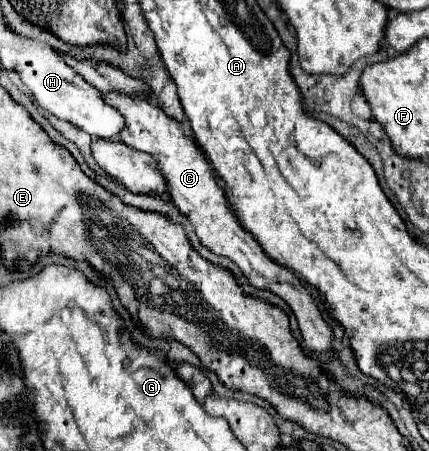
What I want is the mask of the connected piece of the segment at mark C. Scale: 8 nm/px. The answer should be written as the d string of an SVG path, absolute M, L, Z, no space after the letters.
M108 91L108 93L102 93L102 99L108 105L116 107L124 115L126 125L118 133L118 139L122 143L126 143L138 151L150 153L154 157L154 161L160 167L160 173L166 183L170 199L176 203L176 207L184 215L190 217L200 241L208 249L212 249L214 253L226 255L232 261L236 261L240 271L250 279L250 283L254 287L268 289L268 291L276 293L278 297L282 297L292 307L298 327L300 327L300 333L302 333L302 339L308 349L312 349L320 355L336 355L334 331L328 325L328 321L322 317L314 297L308 293L308 289L302 285L302 281L290 269L284 269L268 253L264 253L262 245L254 239L254 235L242 227L240 219L236 217L236 213L226 197L224 187L218 185L218 179L212 175L212 167L204 159L196 141L190 135L186 135L182 123L176 121L174 117L166 115L160 107L154 107L152 103L148 103L146 99L140 99L140 97L132 97L132 95L118 93L118 91Z

